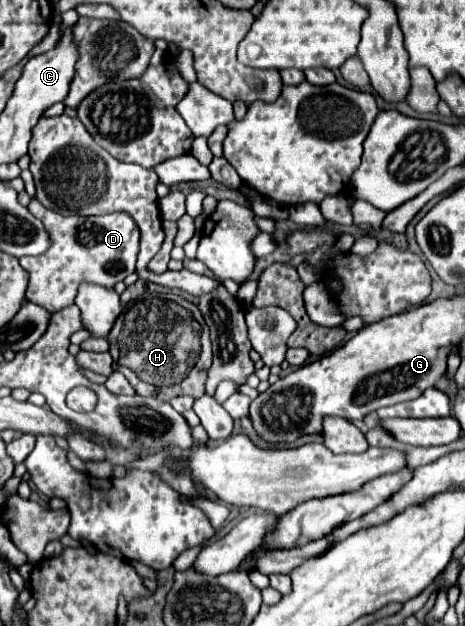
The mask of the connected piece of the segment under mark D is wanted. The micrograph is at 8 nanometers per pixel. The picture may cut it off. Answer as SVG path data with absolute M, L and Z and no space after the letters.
M36 198L30 200L28 210L44 222L52 246L40 256L20 258L20 266L30 274L26 298L50 312L70 306L76 298L80 282L94 282L112 288L136 270L136 254L140 232L136 222L126 212L106 216L62 216L46 210Z

